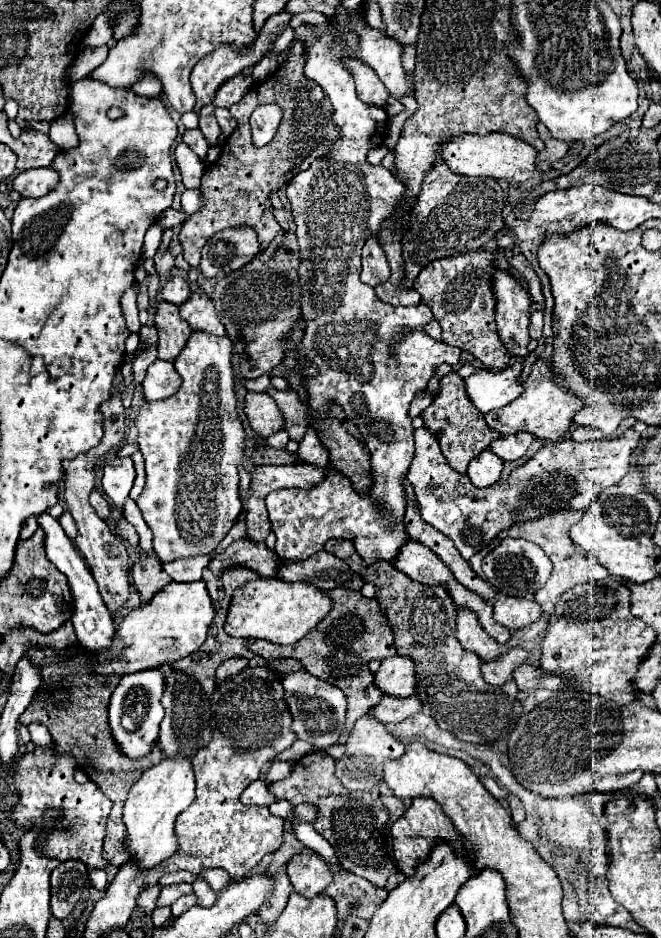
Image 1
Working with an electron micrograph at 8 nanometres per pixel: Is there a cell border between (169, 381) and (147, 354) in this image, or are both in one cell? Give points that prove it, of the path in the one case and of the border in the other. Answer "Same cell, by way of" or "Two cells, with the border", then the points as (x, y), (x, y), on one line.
Two cells, with the border (142, 387), (147, 373), (147, 369), (158, 358)

